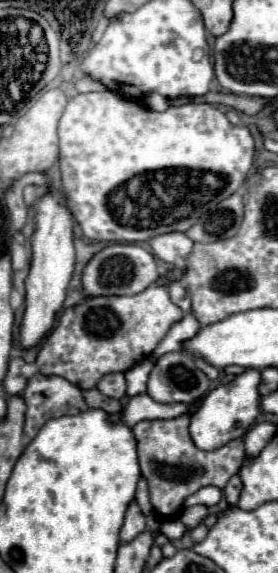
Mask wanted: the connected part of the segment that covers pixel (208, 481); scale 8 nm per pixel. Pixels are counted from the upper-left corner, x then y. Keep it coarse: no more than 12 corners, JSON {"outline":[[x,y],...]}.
{"outline":[[190,415],[140,421],[142,477],[160,519],[200,487],[224,487],[242,439],[194,445]]}

